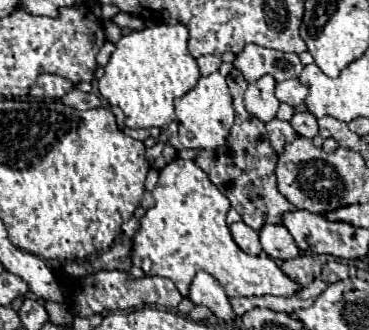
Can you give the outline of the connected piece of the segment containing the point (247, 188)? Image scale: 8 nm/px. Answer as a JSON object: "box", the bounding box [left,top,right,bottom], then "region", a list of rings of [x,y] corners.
{"box":[195,69,295,231],"region":[[[233,69],[227,75],[227,85],[233,95],[233,107],[235,107],[235,125],[231,127],[231,133],[223,147],[217,147],[213,151],[199,151],[195,157],[195,163],[207,173],[211,183],[231,201],[231,207],[243,217],[243,221],[259,231],[265,223],[281,223],[279,217],[285,211],[295,209],[277,189],[275,181],[275,165],[277,165],[277,153],[271,149],[271,143],[267,141],[265,123],[261,123],[257,117],[249,115],[243,107],[243,93],[247,89],[247,81],[243,75]]]}

